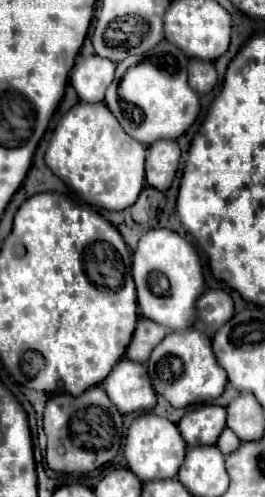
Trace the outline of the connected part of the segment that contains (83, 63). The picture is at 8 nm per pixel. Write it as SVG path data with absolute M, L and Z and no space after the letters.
M100 56L78 58L76 66L72 68L70 82L78 92L80 100L102 102L106 88L114 80L114 68L116 64L110 62L108 58L100 58Z

